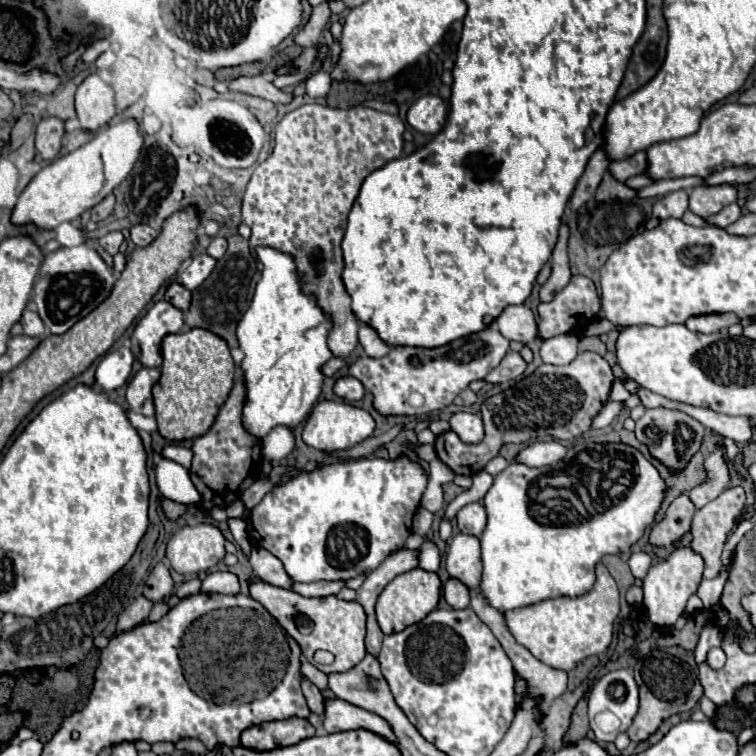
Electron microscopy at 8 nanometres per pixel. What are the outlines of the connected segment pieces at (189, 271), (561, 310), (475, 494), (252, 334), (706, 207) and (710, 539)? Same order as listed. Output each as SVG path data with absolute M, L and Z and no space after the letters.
M199 254L197 258L193 258L189 262L189 266L183 266L183 272L179 272L179 282L183 282L183 286L187 290L195 290L197 286L201 286L207 276L211 274L211 270L215 268L215 258L211 258L209 254Z
M573 276L571 282L549 302L539 304L539 336L543 340L569 332L573 322L599 316L599 294L585 276Z
M481 470L479 474L475 474L475 476L473 476L473 486L471 486L469 490L461 492L461 494L447 506L447 510L445 510L445 520L453 520L455 514L457 514L465 504L479 502L479 500L487 494L487 490L491 488L491 484L493 484L493 476L489 476L485 470Z
M257 248L257 254L263 262L263 274L255 288L249 310L237 324L237 338L239 338L239 348L245 354L241 362L241 368L245 372L245 386L247 386L243 426L253 436L263 438L275 426L295 428L309 416L313 404L321 394L321 384L323 384L321 366L331 358L331 352L327 348L327 334L331 330L331 322L329 318L323 316L315 300L301 292L301 280L295 272L295 264L291 256L281 254L273 248Z
M697 186L689 192L689 210L701 218L711 218L737 200L733 186Z
M737 486L737 488L729 488L729 490L723 490L719 494L719 498L715 498L713 502L709 502L707 506L703 506L701 510L695 512L693 516L693 522L691 522L691 534L693 534L693 542L691 542L691 548L703 556L705 560L705 572L703 572L703 578L715 578L721 570L721 550L727 542L727 536L729 532L733 530L743 506L745 506L745 490L743 486Z

